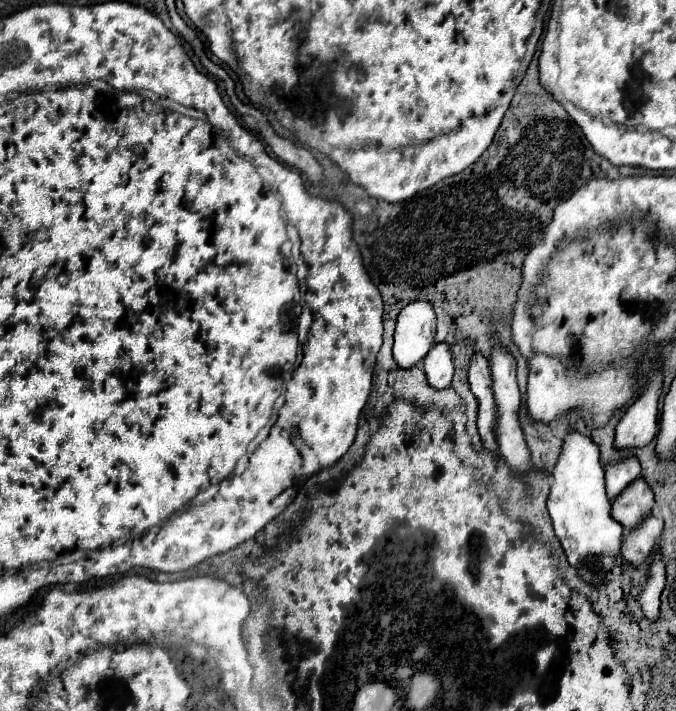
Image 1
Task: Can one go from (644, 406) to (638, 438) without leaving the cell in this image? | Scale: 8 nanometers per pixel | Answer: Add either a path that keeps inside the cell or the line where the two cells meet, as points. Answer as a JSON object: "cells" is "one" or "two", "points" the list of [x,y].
{"cells":"one","points":[[648,424]]}

